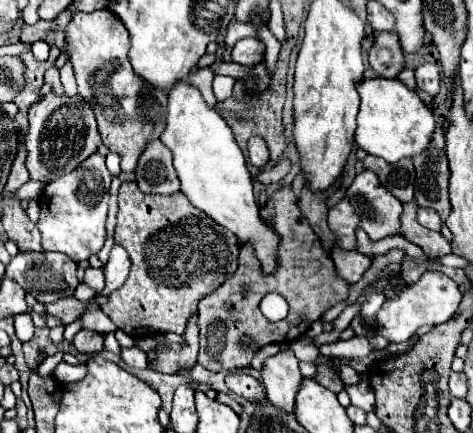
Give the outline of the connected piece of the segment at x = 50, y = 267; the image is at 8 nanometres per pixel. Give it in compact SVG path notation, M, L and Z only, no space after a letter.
M19 252L9 264L7 264L7 276L15 280L23 290L31 290L31 294L41 304L51 304L57 298L71 296L79 284L77 280L77 264L67 258L65 254L57 252L43 252L43 254L23 254Z

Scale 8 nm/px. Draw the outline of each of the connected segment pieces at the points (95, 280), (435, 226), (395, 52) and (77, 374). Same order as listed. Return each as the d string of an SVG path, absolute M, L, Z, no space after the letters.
M87 268L85 270L85 284L91 286L97 294L105 288L105 278L103 278L103 270L101 268Z
M421 208L417 210L417 220L421 226L429 228L429 230L441 230L441 220L439 220L439 214L435 210L429 210L429 208Z
M375 32L375 46L369 52L369 64L379 76L397 76L403 68L399 36L395 32Z
M61 362L54 369L56 380L62 384L78 382L81 378L85 378L85 374L87 374L87 366L83 366L83 364L69 366L69 364Z

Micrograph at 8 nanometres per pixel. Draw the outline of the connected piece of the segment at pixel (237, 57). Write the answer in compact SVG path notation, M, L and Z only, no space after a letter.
M243 38L233 46L231 60L243 66L257 66L263 62L265 44L259 38Z

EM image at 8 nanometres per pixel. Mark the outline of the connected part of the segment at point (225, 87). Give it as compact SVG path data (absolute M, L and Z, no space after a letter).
M217 74L215 80L213 80L213 92L215 92L217 100L227 100L227 98L231 98L233 84L235 84L235 80L233 80L231 76L221 76L221 74Z

